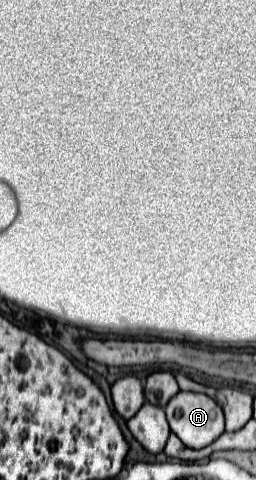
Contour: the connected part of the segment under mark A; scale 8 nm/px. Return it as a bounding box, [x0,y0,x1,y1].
[166,393,224,449]

